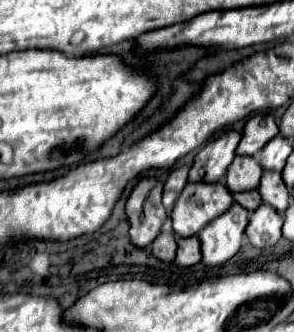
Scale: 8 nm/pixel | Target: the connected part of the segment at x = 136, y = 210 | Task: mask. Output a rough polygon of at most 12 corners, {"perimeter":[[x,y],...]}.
{"perimeter":[[141,179],[127,199],[129,239],[147,249],[167,219],[161,181]]}

